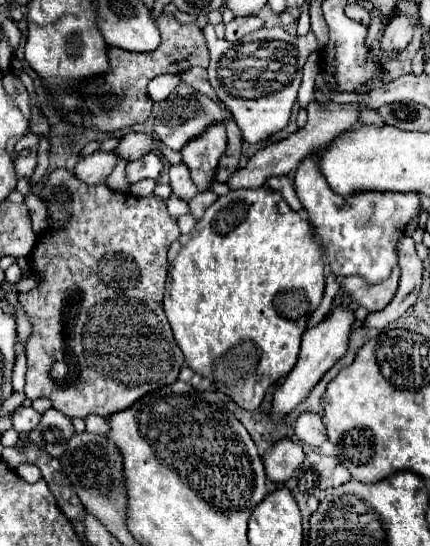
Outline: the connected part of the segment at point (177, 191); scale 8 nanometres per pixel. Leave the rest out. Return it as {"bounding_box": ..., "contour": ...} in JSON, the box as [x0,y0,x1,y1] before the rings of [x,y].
{"bounding_box":[170,164,198,202],"contour":[[[186,164],[170,166],[170,188],[172,188],[172,194],[178,196],[184,202],[188,202],[190,198],[194,198],[194,194],[198,192],[198,188],[194,186]]]}

